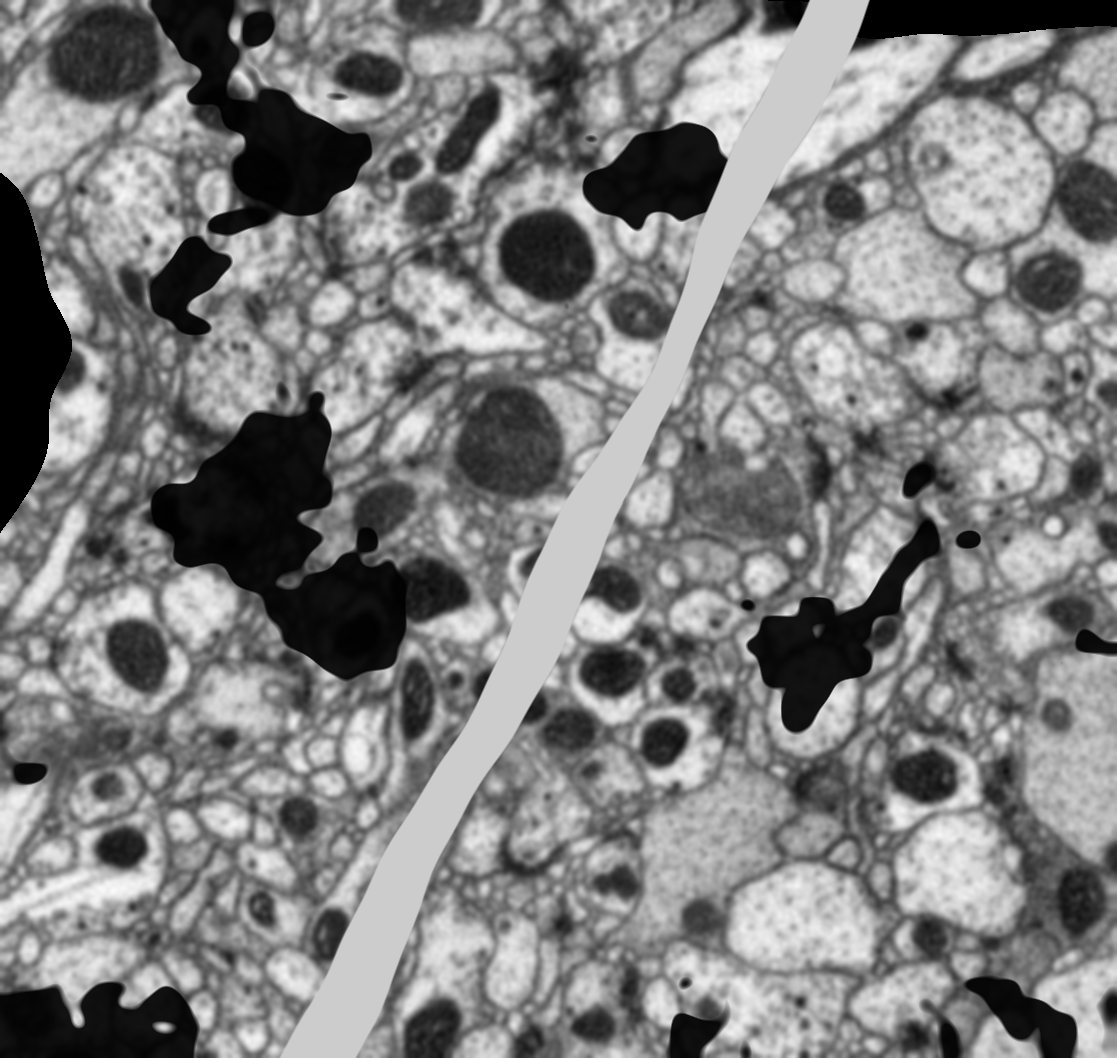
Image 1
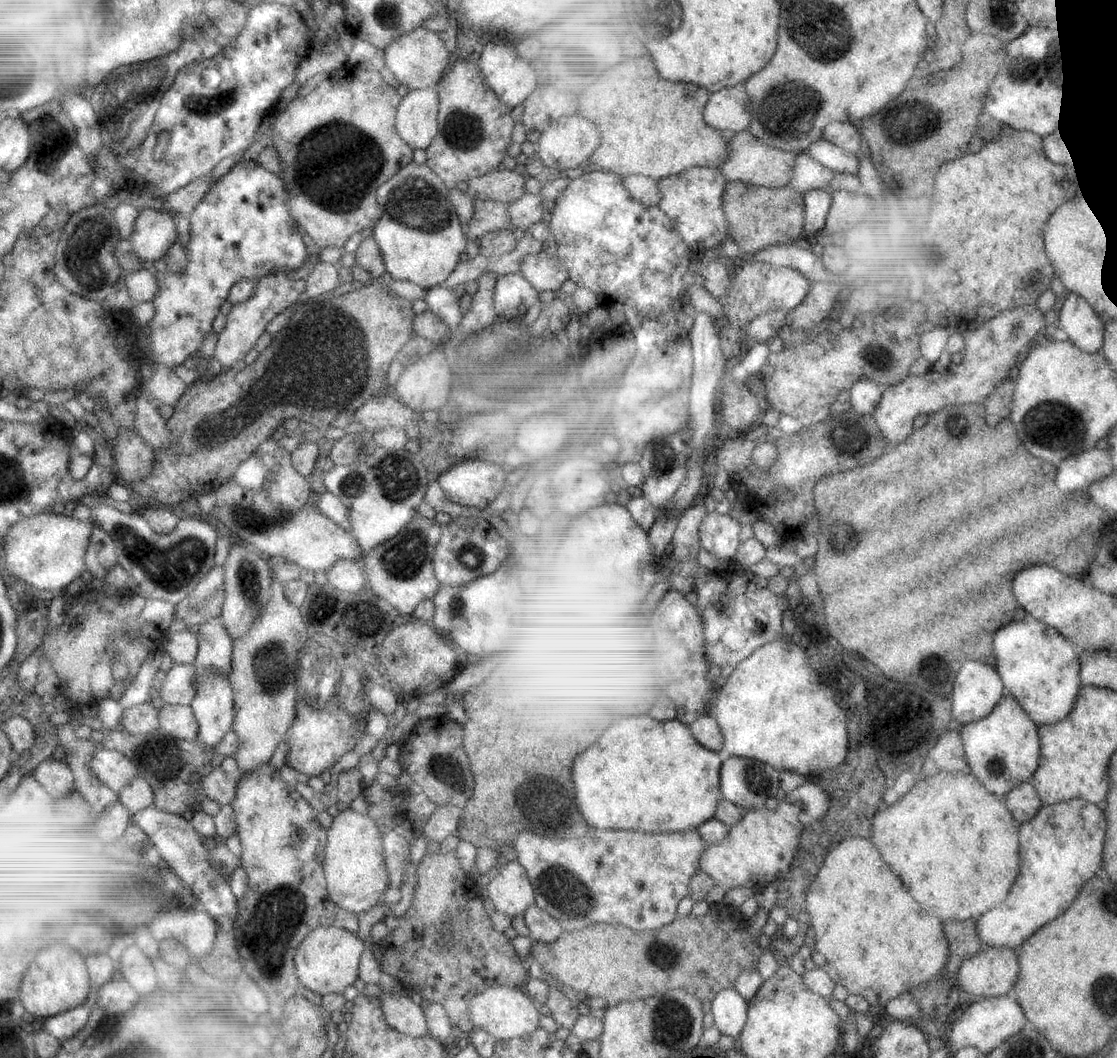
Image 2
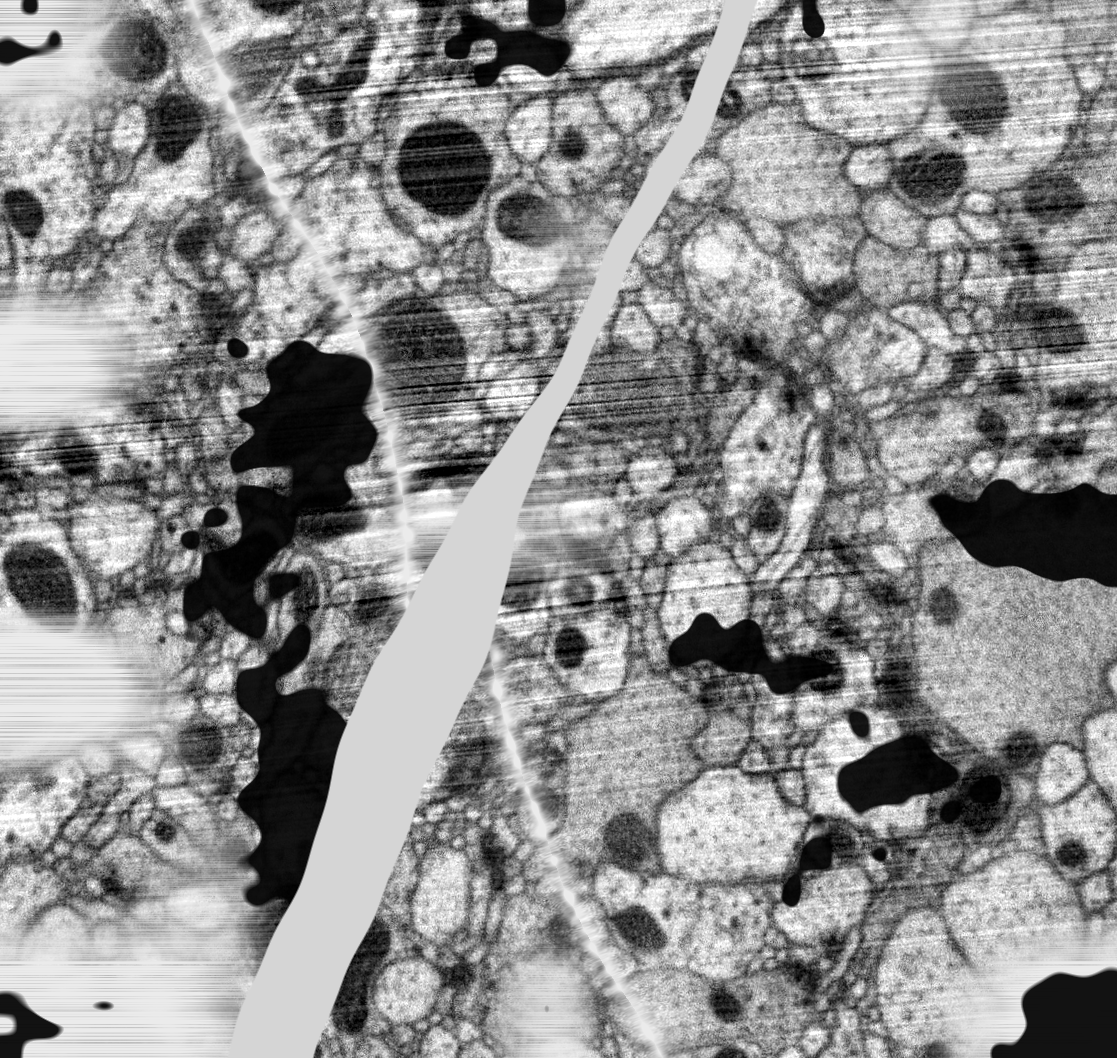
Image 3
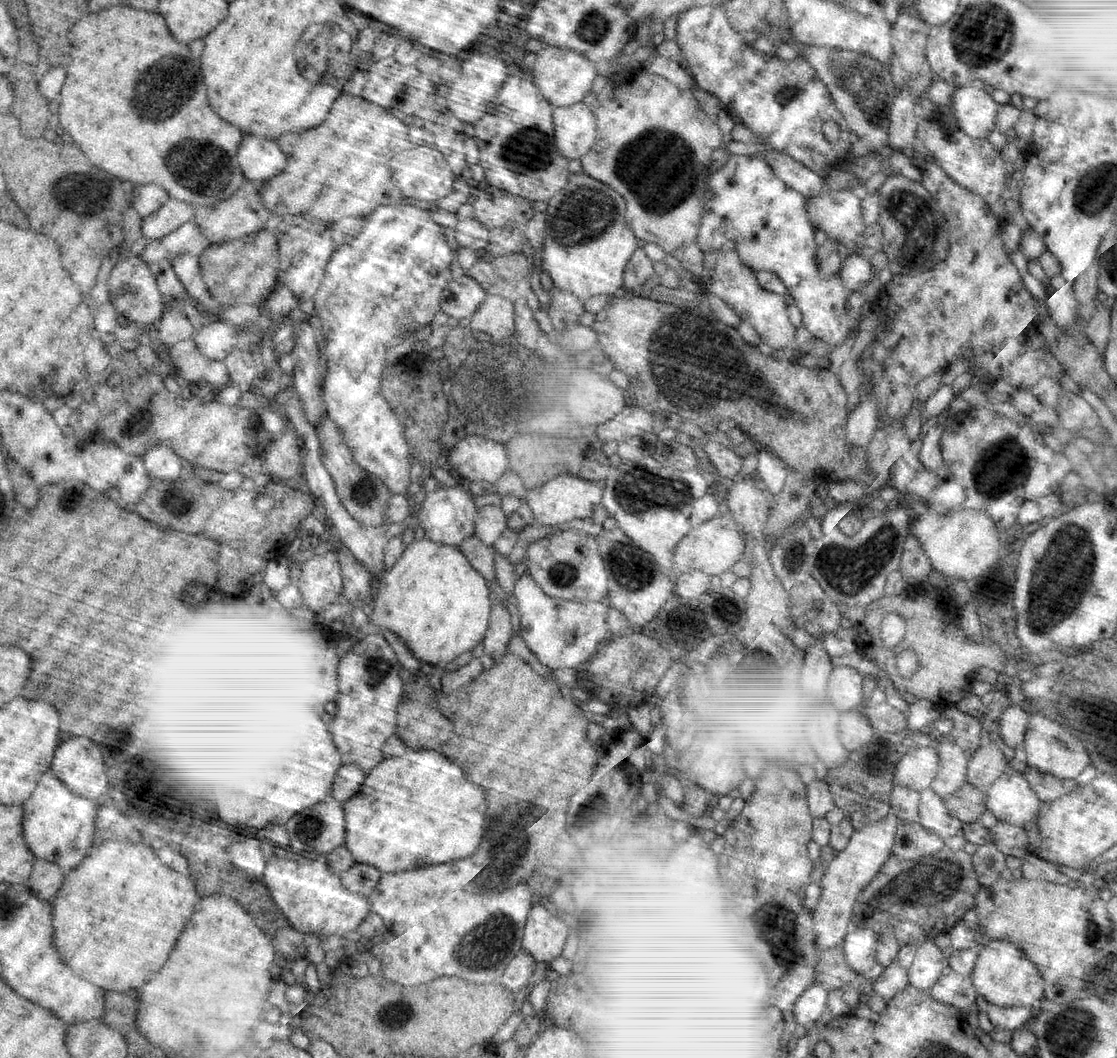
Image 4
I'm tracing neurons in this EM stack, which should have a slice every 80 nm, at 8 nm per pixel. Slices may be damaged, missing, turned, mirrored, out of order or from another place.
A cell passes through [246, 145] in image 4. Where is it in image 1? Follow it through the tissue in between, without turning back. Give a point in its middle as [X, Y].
[986, 273]

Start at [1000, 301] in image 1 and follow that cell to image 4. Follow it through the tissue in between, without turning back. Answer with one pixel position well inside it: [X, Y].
[244, 214]

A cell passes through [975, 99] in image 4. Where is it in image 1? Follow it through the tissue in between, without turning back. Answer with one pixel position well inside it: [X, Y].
[213, 193]

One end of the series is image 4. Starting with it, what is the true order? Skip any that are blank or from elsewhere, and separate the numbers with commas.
4, 2, 3, 1

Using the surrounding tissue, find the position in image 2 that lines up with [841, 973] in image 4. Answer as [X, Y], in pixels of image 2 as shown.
[221, 965]

